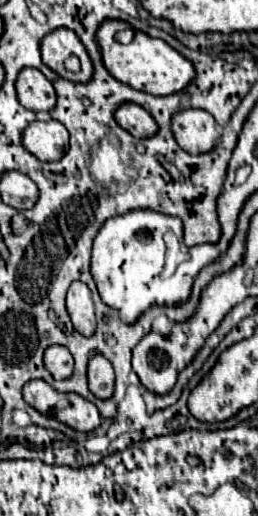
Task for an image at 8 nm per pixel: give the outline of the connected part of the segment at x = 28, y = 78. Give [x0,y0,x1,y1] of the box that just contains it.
[16,68,56,112]

